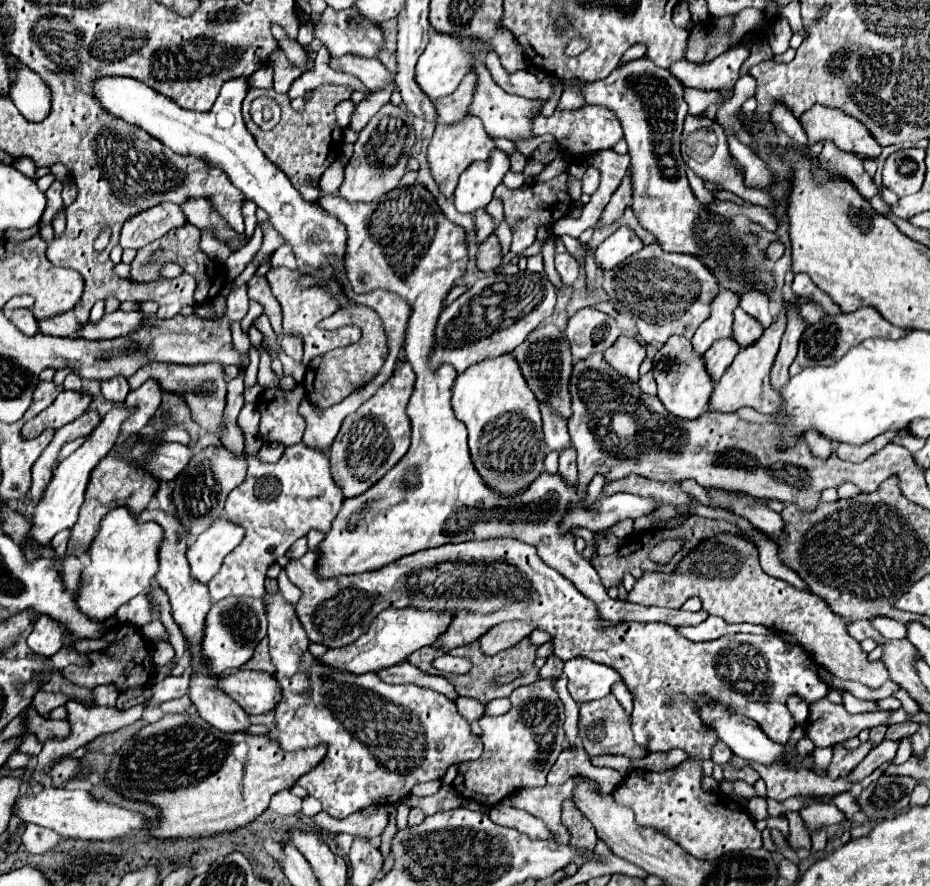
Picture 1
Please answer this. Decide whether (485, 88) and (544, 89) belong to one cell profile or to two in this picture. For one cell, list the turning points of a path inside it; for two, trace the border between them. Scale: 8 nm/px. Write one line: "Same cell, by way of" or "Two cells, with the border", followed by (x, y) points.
Two cells, with the border (483, 58), (493, 81), (502, 90), (511, 95), (545, 101)

